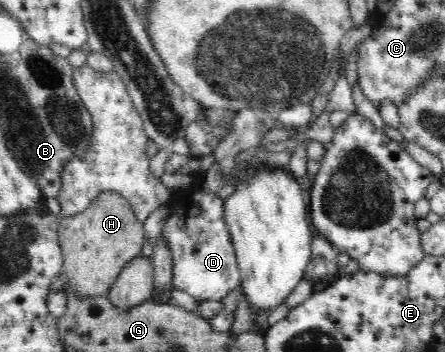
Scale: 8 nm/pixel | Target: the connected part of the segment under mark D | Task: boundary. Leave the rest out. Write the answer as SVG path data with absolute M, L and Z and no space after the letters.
M203 175L192 177L195 182L186 190L171 195L167 204L172 207L172 213L166 218L162 228L162 237L172 252L172 285L196 300L220 301L231 290L241 286L243 277L231 244L229 227L225 223L225 200L201 189Z

